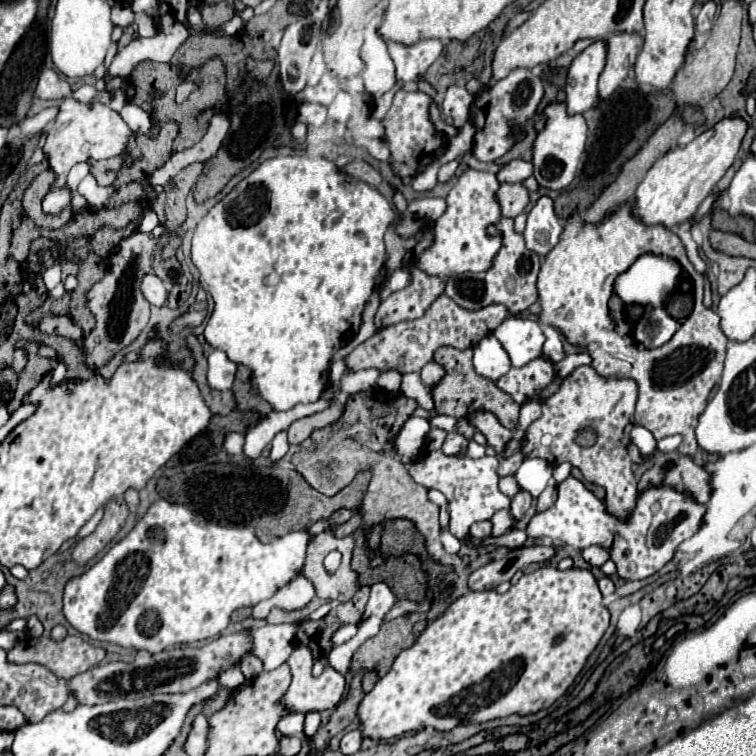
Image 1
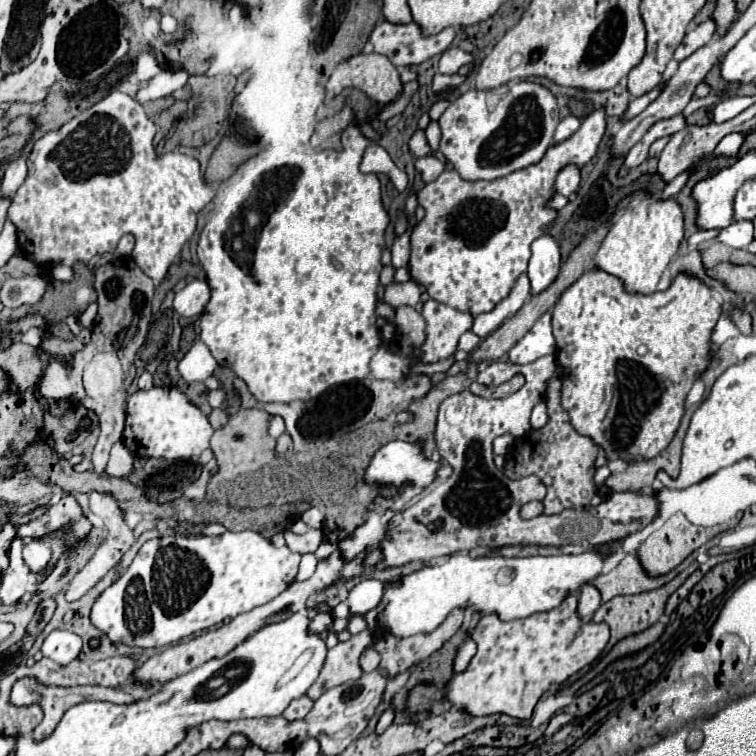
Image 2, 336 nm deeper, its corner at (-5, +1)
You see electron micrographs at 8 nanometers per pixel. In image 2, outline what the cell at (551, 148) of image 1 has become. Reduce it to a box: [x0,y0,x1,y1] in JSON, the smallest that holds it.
[555,165,581,197]

